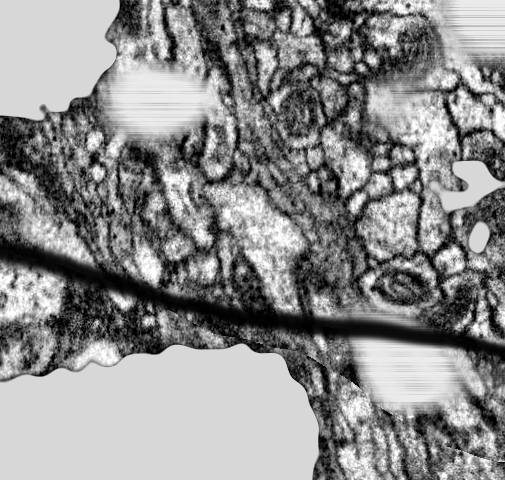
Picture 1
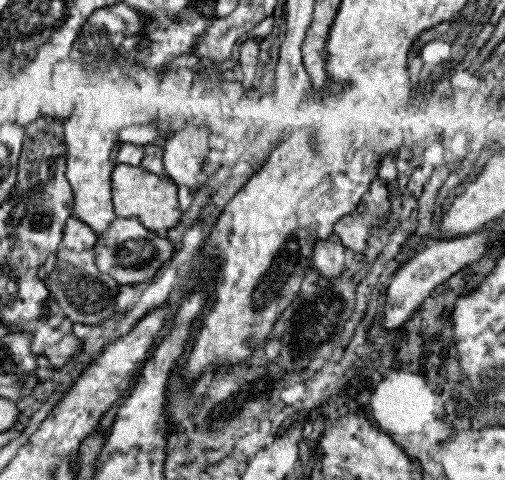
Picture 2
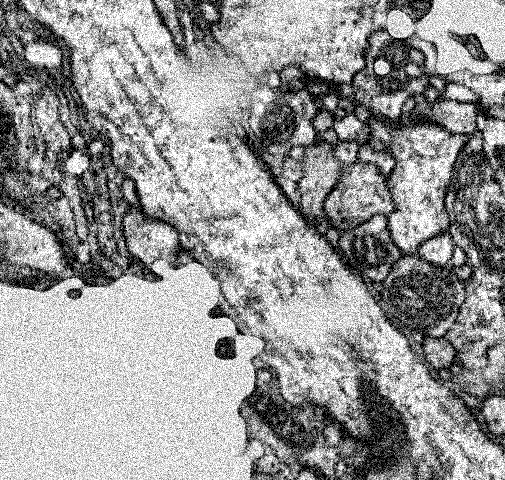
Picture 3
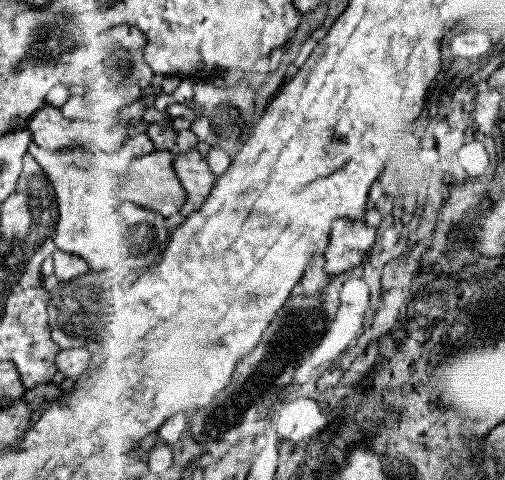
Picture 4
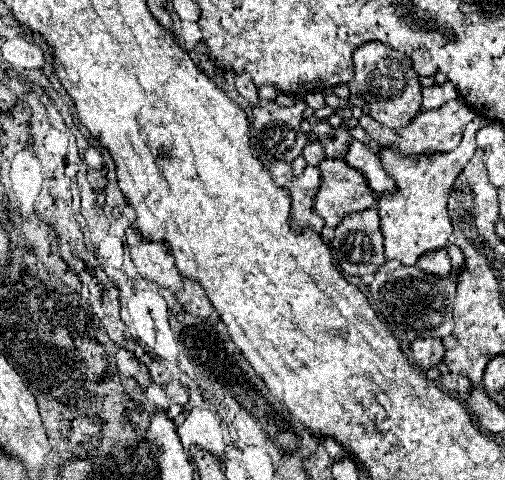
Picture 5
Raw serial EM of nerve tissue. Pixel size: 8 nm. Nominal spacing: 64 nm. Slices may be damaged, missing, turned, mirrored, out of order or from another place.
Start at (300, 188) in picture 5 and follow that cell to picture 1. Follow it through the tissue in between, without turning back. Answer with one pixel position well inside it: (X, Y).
(350, 168)

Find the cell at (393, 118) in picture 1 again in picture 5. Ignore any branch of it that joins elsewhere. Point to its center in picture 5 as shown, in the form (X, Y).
(415, 221)

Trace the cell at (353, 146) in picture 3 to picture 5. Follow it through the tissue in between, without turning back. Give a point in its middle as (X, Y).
(333, 139)

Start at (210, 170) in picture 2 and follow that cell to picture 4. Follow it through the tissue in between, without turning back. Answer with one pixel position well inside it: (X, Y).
(218, 161)

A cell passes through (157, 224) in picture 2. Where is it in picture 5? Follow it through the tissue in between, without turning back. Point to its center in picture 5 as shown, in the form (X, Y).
(342, 191)

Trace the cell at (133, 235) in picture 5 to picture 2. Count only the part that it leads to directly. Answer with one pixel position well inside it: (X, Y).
(375, 210)

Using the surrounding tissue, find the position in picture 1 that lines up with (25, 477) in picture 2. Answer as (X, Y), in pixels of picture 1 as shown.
(474, 463)

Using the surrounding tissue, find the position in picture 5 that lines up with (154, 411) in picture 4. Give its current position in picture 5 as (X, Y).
(349, 421)

